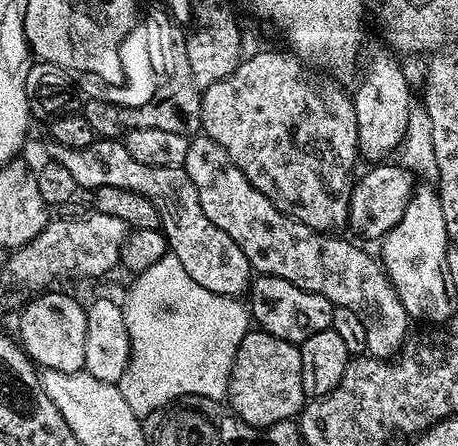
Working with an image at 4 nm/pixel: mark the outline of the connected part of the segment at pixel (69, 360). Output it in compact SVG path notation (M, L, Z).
M43 294L23 310L19 318L18 341L22 353L27 353L43 370L72 374L85 367L85 332L87 311L84 303L67 294Z

